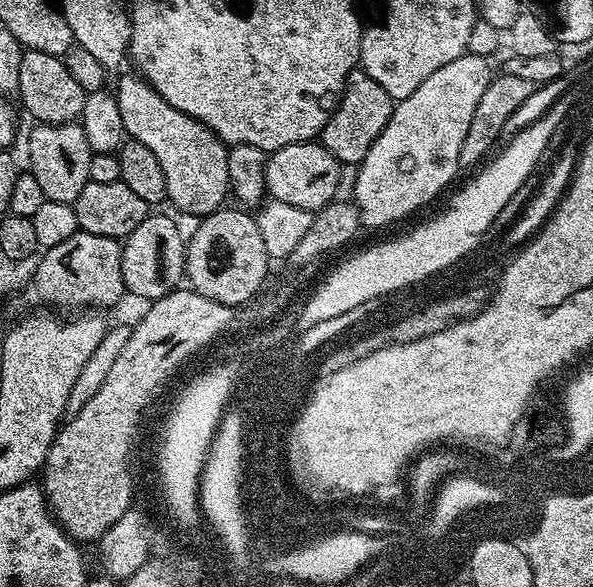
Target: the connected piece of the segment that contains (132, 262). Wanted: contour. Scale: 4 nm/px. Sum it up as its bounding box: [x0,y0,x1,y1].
[120,213,186,300]

